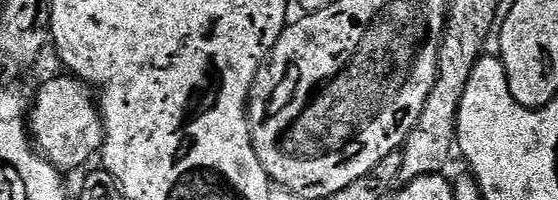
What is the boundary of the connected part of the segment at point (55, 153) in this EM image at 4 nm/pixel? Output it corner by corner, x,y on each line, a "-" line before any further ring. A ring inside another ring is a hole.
60,73
54,79
49,79
37,91
37,100
32,100
31,110
27,115
27,126
36,150
44,155
58,171
68,173
76,167
81,167
89,158
96,156
105,140
105,123
101,120
98,104
95,102
94,88
68,73

